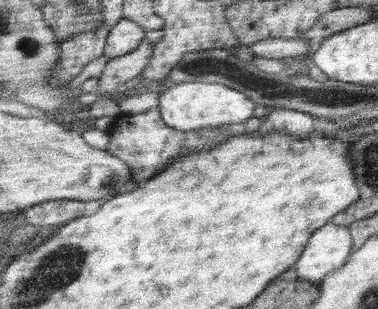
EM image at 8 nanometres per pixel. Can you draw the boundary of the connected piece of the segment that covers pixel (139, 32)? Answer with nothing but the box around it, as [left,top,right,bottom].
[105,17,146,58]

